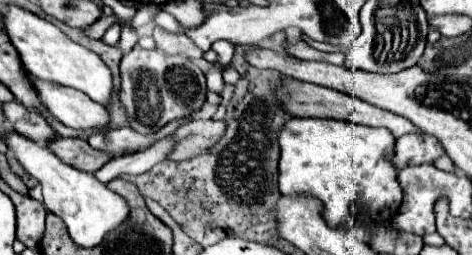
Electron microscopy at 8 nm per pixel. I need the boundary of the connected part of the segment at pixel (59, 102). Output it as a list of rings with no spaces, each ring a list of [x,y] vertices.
[[[31,73],[29,81],[37,91],[41,105],[63,125],[85,131],[105,129],[109,121],[107,109],[85,97],[85,93],[63,85],[53,85],[51,81],[37,81]]]

